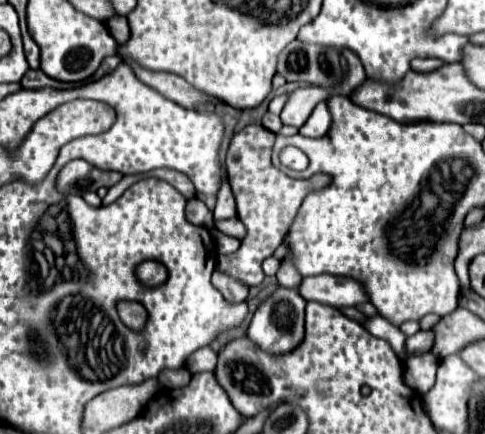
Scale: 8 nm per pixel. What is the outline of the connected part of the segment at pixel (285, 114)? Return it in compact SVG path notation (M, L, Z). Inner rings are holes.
M310 86L310 88L298 88L298 90L290 92L288 102L286 102L286 106L284 106L282 114L280 114L282 122L300 128L308 120L308 116L312 114L314 106L320 100L326 100L328 98L328 92L322 92L322 90L324 88Z

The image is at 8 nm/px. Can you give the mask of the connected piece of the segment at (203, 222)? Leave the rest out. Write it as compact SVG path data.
M190 198L188 206L186 206L186 216L192 224L196 226L206 226L210 228L214 224L212 220L212 212L206 208L206 204L200 198Z

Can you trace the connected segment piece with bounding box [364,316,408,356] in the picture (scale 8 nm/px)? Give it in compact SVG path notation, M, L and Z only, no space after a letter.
M372 316L372 318L366 320L364 328L366 328L372 336L386 340L386 342L394 348L394 352L396 352L398 356L406 356L406 338L408 338L408 336L406 336L398 326L394 326L392 322L388 322L388 320L382 318L382 316Z

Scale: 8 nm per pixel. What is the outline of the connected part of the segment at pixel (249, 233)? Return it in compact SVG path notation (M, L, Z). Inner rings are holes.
M250 124L238 134L234 134L228 154L226 154L226 170L228 170L228 182L232 186L234 198L236 198L236 210L238 218L246 226L246 236L240 244L240 248L234 254L220 256L218 270L222 274L228 274L246 286L256 286L264 280L262 262L274 254L274 250L282 244L284 234L288 232L290 222L294 220L302 200L308 196L314 186L328 186L330 176L316 174L308 180L296 180L282 174L278 168L272 166L270 154L274 144L274 132Z

